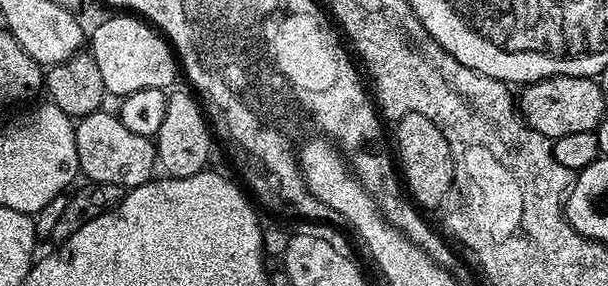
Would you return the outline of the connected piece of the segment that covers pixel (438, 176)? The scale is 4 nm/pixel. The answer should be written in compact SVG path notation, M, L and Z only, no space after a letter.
M420 114L402 115L395 124L394 149L397 151L397 162L410 197L420 207L442 207L451 193L451 182L455 179L455 165L449 152L449 140L445 140L441 128L433 124L433 120L425 120L425 116Z

